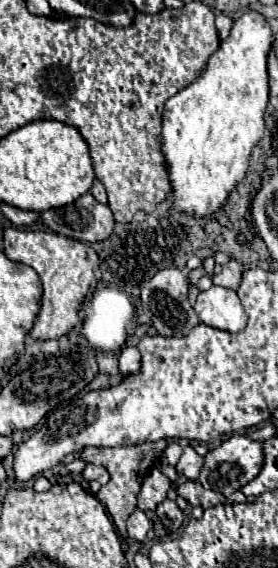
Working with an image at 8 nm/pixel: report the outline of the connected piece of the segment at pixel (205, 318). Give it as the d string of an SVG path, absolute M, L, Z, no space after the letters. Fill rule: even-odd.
M211 286L209 290L199 292L193 308L203 324L219 330L241 332L247 324L247 316L241 308L241 302L231 288Z

